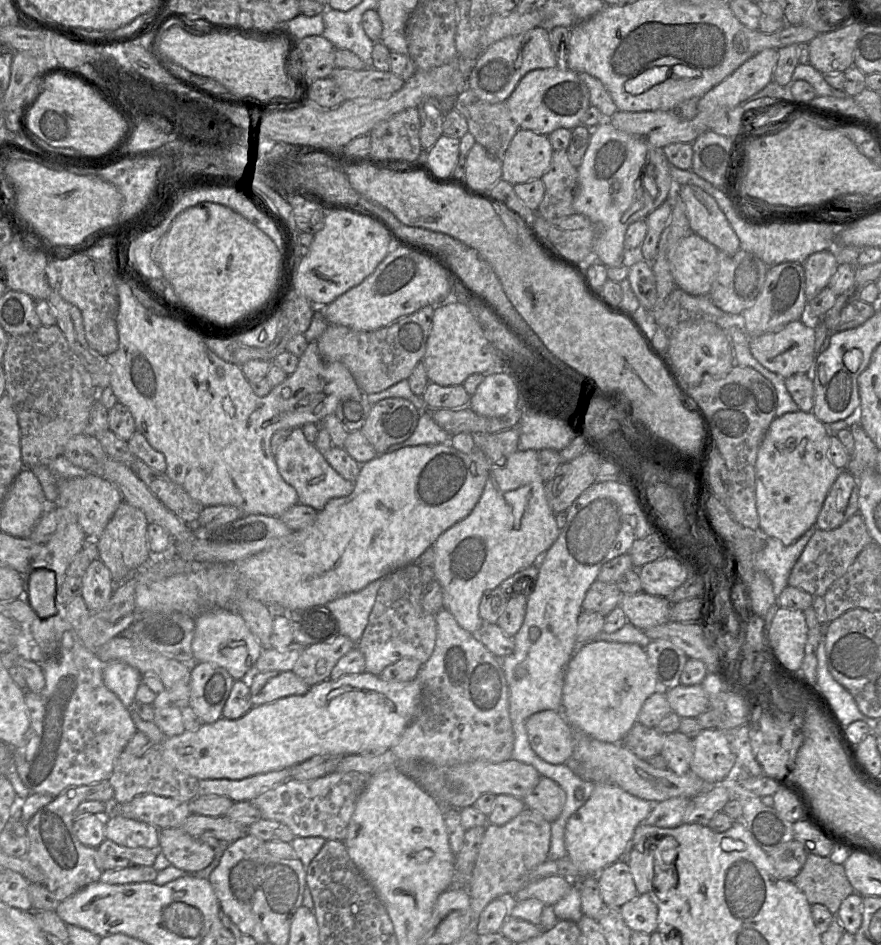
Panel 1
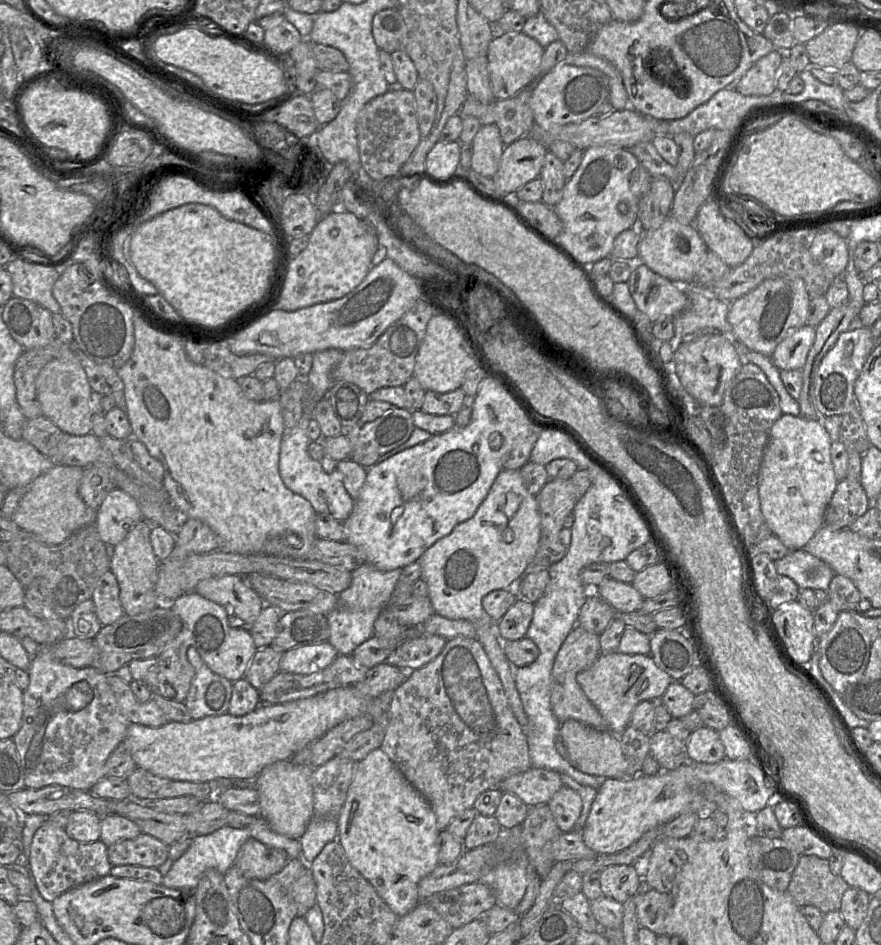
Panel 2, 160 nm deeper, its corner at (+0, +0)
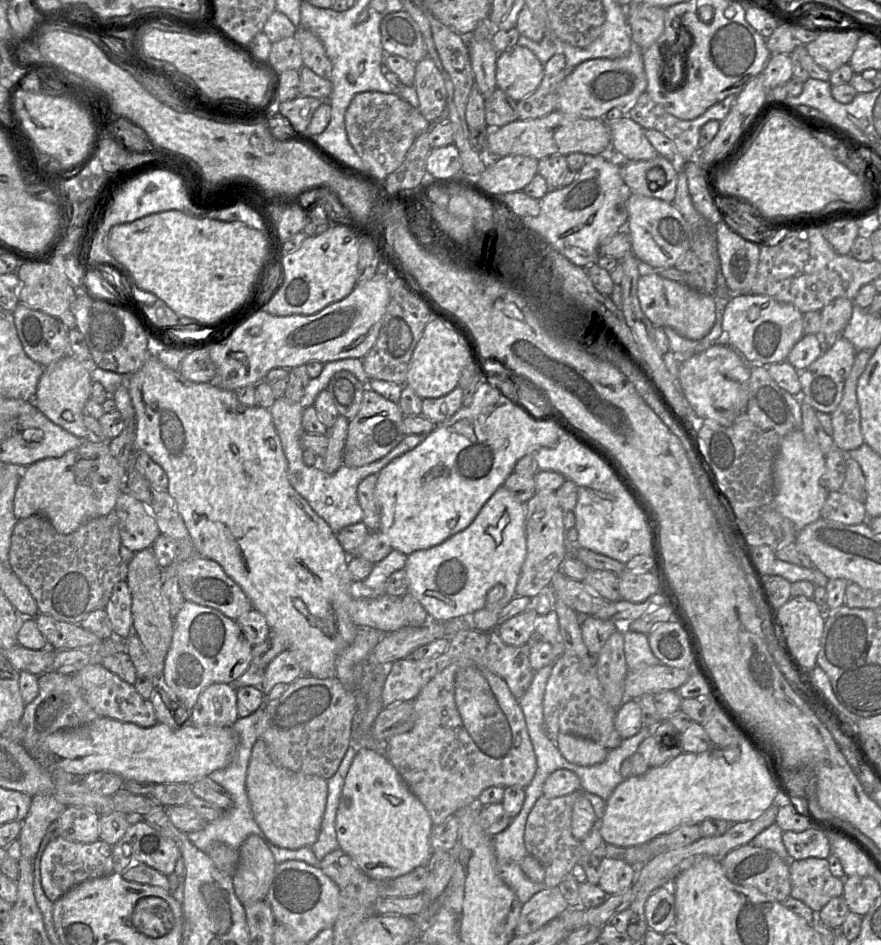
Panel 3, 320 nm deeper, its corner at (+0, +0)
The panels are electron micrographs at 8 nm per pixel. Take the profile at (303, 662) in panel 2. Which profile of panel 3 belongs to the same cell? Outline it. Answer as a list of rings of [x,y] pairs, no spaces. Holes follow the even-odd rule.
[[[284,650],[265,667],[261,691],[266,696],[279,683],[289,685],[304,675],[302,668],[290,650]]]

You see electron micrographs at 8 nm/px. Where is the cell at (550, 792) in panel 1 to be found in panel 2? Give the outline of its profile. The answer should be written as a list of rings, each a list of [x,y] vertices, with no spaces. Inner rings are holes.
[[[563,785],[552,796],[547,805],[559,829],[566,833],[572,831],[582,809],[582,800],[579,794]]]

